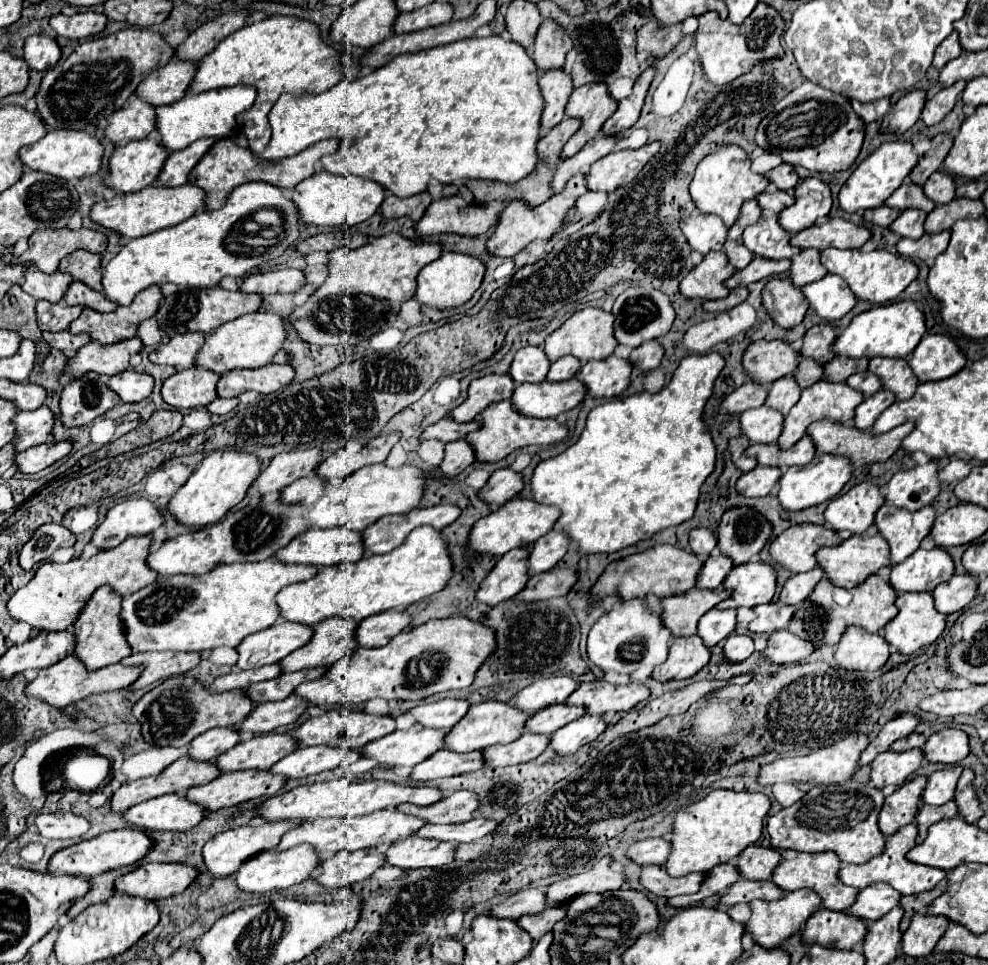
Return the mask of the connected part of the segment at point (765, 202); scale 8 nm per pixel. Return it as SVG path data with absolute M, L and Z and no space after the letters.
M769 188L765 192L761 192L757 196L757 202L763 210L773 210L773 212L781 212L785 210L787 206L793 204L793 196L789 192L783 192L783 190L777 190L777 188Z

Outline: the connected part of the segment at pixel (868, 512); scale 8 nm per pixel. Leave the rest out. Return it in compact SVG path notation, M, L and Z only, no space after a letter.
M863 482L849 492L831 500L825 510L825 526L837 534L863 534L871 524L877 508L885 504L877 484Z

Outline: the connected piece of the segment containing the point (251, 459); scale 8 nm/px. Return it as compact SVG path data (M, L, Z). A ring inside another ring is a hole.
M215 450L205 456L205 460L193 470L191 478L169 500L167 512L183 526L207 526L219 522L235 504L243 500L247 488L251 486L259 470L261 462L253 454Z

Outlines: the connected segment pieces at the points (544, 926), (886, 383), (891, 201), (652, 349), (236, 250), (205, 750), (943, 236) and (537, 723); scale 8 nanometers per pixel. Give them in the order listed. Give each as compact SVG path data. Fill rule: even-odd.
M557 904L557 906L545 908L545 910L539 912L539 914L521 916L519 924L521 924L521 928L525 928L525 930L533 936L533 940L537 940L537 938L541 938L545 932L549 932L549 930L555 926L555 922L559 922L561 918L565 918L565 912L567 912L567 908L565 908L563 904Z
M871 360L869 372L881 378L883 390L893 392L895 400L907 400L917 388L917 378L913 376L907 360Z
M911 182L903 184L901 188L897 188L887 200L885 206L895 208L895 210L907 210L907 208L919 208L923 212L931 212L935 208L933 202L929 202L927 196L923 196L923 188L915 186Z
M655 340L637 346L629 356L631 364L637 366L641 372L655 370L661 364L661 358L663 358L663 348Z
M245 182L237 186L223 208L219 210L201 210L193 214L189 220L169 226L165 230L151 232L141 238L129 240L123 250L107 264L103 272L103 288L105 296L121 306L127 306L133 302L135 294L153 286L153 284L183 284L183 286L197 286L197 288L209 288L217 286L223 276L241 278L251 268L279 258L287 248L295 244L295 240L301 234L301 220L297 206L283 196L283 190L279 186L267 184L267 182ZM259 208L275 208L281 212L285 220L285 238L283 242L279 238L241 238L243 222L251 220L251 216Z
M215 728L205 734L199 734L191 742L187 756L197 762L211 762L225 750L233 748L239 740L241 740L241 736L239 736L239 732L233 732L233 728Z
M945 230L945 232L939 232L939 234L923 234L919 240L901 238L897 242L897 252L905 258L911 258L911 260L931 262L941 252L945 252L947 244L949 244L949 232Z
M555 704L549 708L539 710L525 722L525 730L531 734L545 734L551 736L557 728L581 718L585 714L583 708L577 706L565 706L565 704Z

